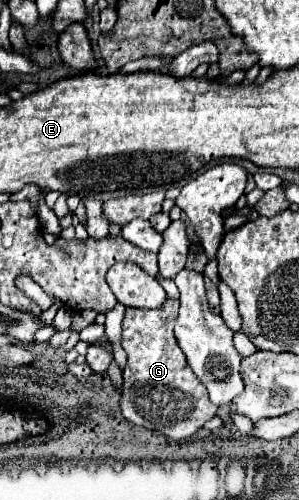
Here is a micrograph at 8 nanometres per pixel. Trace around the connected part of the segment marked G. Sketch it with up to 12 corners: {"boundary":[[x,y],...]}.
{"boundary":[[179,301],[127,307],[129,423],[185,439],[217,405],[175,339]]}

